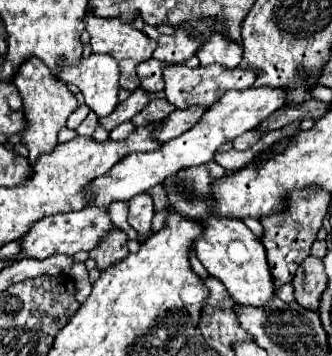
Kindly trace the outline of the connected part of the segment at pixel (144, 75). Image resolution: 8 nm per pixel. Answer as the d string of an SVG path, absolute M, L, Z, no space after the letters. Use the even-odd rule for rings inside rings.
M150 58L148 62L142 62L138 66L138 78L144 90L148 92L156 92L156 90L164 90L164 78L162 78L162 70L168 66L168 62L160 62Z

